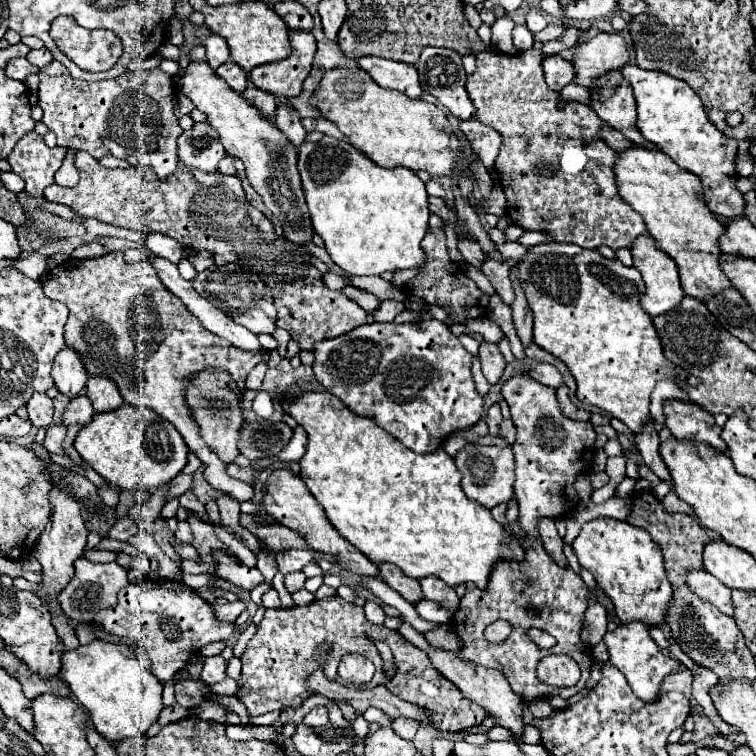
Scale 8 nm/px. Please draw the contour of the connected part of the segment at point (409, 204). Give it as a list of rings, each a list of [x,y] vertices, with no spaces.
[[[323,136],[319,142],[303,142],[299,146],[297,166],[301,174],[301,188],[305,190],[311,226],[323,238],[325,250],[343,272],[349,276],[379,276],[385,270],[395,272],[425,264],[421,240],[427,234],[429,206],[425,184],[415,172],[403,166],[381,168],[349,142],[341,142],[331,136]]]

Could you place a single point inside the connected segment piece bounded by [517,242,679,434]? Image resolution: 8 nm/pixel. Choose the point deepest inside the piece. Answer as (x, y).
(586, 312)

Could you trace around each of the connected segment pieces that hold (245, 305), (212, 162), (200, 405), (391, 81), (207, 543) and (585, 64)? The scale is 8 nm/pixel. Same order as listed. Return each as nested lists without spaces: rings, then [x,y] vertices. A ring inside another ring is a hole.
[[[229,264],[225,268],[223,266],[207,268],[205,272],[197,274],[197,278],[193,280],[193,288],[203,298],[209,298],[209,302],[213,302],[219,310],[225,310],[225,314],[229,314],[229,318],[233,318],[233,322],[245,326],[253,334],[261,334],[261,332],[273,334],[275,332],[277,310],[273,306],[273,298],[271,298],[269,290],[265,288],[265,284],[261,280],[251,282],[249,274],[233,272],[233,264]]]
[[[195,124],[191,130],[185,130],[179,140],[179,160],[189,166],[189,168],[199,168],[203,172],[215,172],[217,170],[217,162],[227,154],[225,148],[221,146],[219,138],[217,138],[217,132],[211,130],[207,124]]]
[[[207,370],[197,374],[191,380],[191,386],[187,390],[187,404],[193,410],[193,416],[199,424],[199,432],[203,436],[203,440],[209,444],[209,448],[225,462],[225,464],[233,464],[235,458],[239,456],[237,450],[237,438],[239,438],[239,430],[243,424],[243,412],[241,412],[241,392],[237,388],[237,384],[233,382],[233,378],[223,372],[223,370]]]
[[[361,56],[357,58],[357,64],[383,88],[397,90],[409,98],[421,98],[421,84],[417,78],[415,66],[401,64],[387,58],[377,56]]]
[[[190,511],[187,517],[187,521],[191,526],[193,534],[195,534],[195,540],[193,540],[193,546],[199,554],[199,560],[195,562],[183,562],[181,564],[181,570],[183,572],[191,572],[191,574],[199,574],[199,572],[215,572],[215,558],[213,558],[213,552],[221,550],[225,554],[231,554],[235,558],[235,554],[217,538],[213,526],[204,522],[201,516],[195,512]]]
[[[597,34],[587,42],[577,42],[573,52],[573,68],[577,70],[575,82],[591,86],[595,78],[611,70],[621,70],[629,60],[627,44],[619,34]]]

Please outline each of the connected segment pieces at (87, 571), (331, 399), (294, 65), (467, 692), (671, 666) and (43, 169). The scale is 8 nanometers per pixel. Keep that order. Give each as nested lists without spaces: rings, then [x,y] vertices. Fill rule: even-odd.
[[[79,558],[75,562],[75,576],[69,582],[69,586],[59,594],[59,602],[61,602],[61,608],[67,614],[67,618],[77,620],[77,622],[91,622],[99,610],[113,608],[117,604],[117,594],[127,584],[129,584],[127,570],[123,566],[119,566],[117,562],[93,564],[87,558]]]
[[[299,392],[291,400],[289,396],[281,396],[279,404],[307,432],[307,450],[299,460],[299,478],[325,508],[327,518],[339,534],[375,564],[391,562],[415,580],[437,576],[449,586],[473,582],[485,590],[491,568],[499,558],[521,560],[523,550],[519,542],[505,534],[505,528],[493,520],[489,510],[465,496],[461,490],[461,472],[445,450],[415,454],[371,418],[359,418],[351,410],[345,410],[345,404],[329,392]],[[505,538],[509,538],[507,546],[503,544]]]
[[[291,32],[291,56],[281,62],[261,64],[251,70],[251,82],[279,98],[291,98],[301,92],[301,84],[311,70],[315,56],[315,38],[311,32]]]
[[[429,646],[427,650],[427,656],[431,660],[431,664],[447,678],[451,680],[461,692],[465,698],[469,698],[471,702],[483,706],[495,720],[499,726],[503,728],[509,728],[513,730],[515,734],[521,734],[523,732],[523,710],[521,710],[521,698],[511,690],[507,678],[503,676],[501,670],[491,670],[491,668],[481,668],[473,662],[465,662],[459,658],[457,652],[447,652],[447,650],[441,650],[441,648],[435,648],[435,646]]]
[[[641,622],[623,624],[617,630],[607,632],[603,642],[605,642],[607,652],[609,652],[609,662],[627,678],[633,694],[637,698],[641,698],[643,702],[653,702],[657,698],[657,694],[659,694],[663,678],[669,676],[680,665],[678,660],[667,658],[667,656],[661,654],[661,650],[657,648],[653,638],[649,636],[647,626],[641,624]]]
[[[29,132],[25,138],[21,138],[21,142],[17,142],[7,162],[11,164],[13,172],[25,180],[25,192],[41,198],[43,190],[53,184],[53,176],[63,164],[65,154],[65,148],[49,148],[39,134]]]

